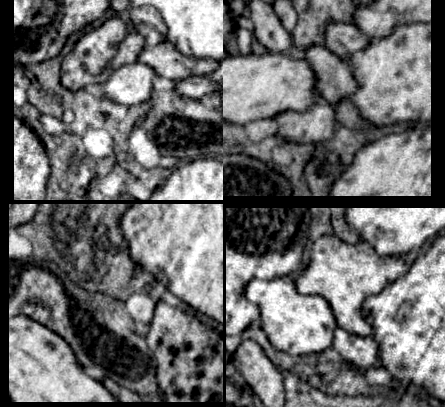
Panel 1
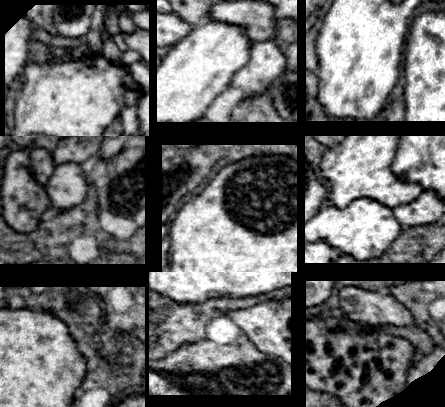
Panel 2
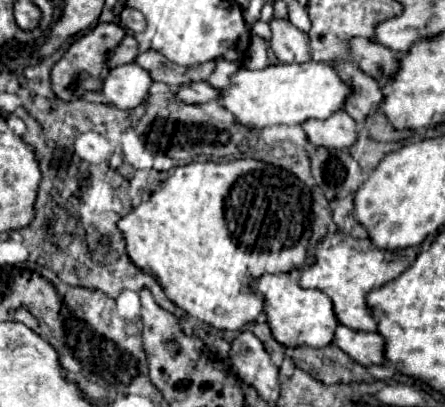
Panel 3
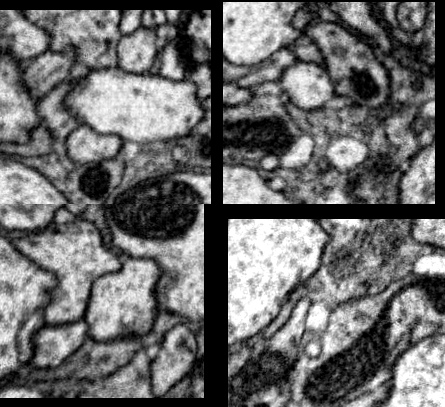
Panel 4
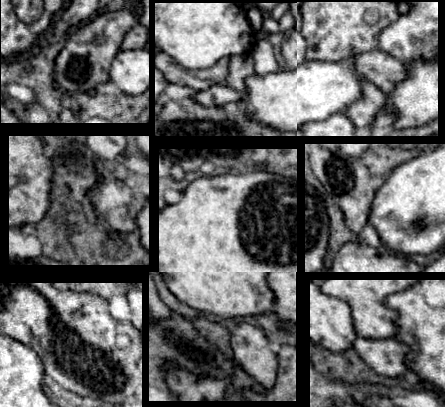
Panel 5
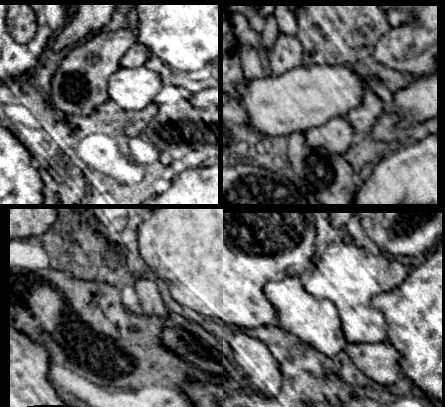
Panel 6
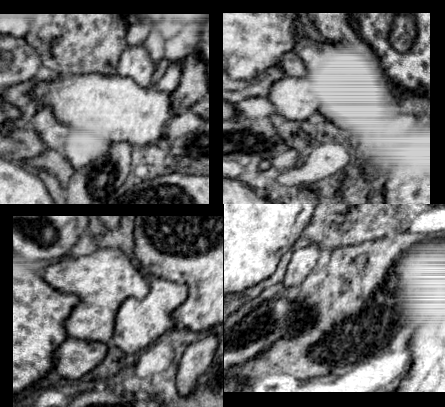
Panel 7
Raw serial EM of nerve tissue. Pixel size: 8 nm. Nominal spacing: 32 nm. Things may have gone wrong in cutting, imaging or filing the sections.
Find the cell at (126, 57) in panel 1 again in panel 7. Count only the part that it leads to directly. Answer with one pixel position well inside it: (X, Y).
(291, 64)

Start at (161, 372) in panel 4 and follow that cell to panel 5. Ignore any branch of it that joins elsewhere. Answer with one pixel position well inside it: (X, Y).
(251, 347)

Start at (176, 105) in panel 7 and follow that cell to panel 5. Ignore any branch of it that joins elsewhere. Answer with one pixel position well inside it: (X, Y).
(240, 67)

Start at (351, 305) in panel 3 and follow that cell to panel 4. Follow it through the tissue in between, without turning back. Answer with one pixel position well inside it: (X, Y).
(74, 251)

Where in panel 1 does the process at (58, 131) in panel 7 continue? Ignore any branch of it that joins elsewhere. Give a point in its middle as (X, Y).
(336, 82)

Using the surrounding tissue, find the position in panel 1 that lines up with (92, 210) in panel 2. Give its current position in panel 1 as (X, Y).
(137, 119)

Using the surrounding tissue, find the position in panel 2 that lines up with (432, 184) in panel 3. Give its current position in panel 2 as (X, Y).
(369, 21)

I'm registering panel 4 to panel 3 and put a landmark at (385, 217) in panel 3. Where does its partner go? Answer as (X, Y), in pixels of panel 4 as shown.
(37, 205)

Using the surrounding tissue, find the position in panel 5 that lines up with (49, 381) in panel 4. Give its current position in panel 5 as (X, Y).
(384, 387)

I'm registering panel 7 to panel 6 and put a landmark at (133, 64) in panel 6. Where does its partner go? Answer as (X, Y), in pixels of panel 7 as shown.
(300, 74)

